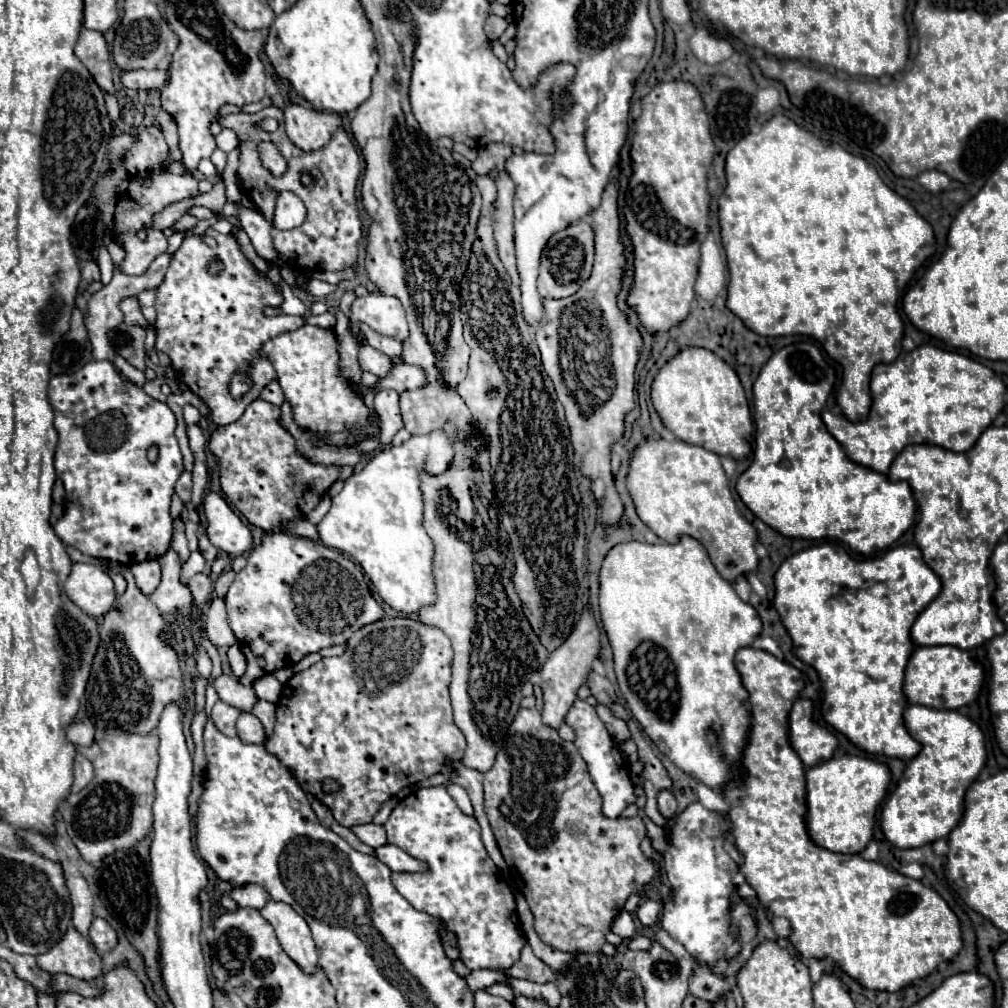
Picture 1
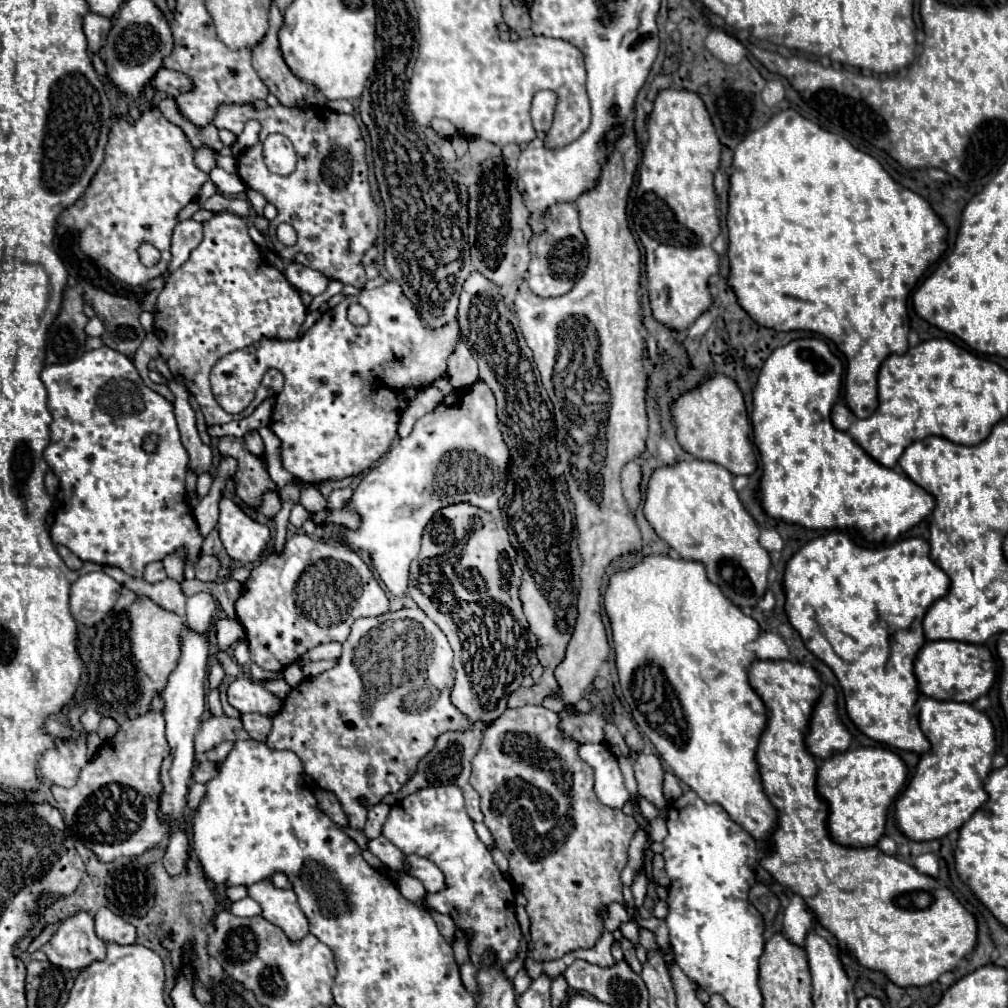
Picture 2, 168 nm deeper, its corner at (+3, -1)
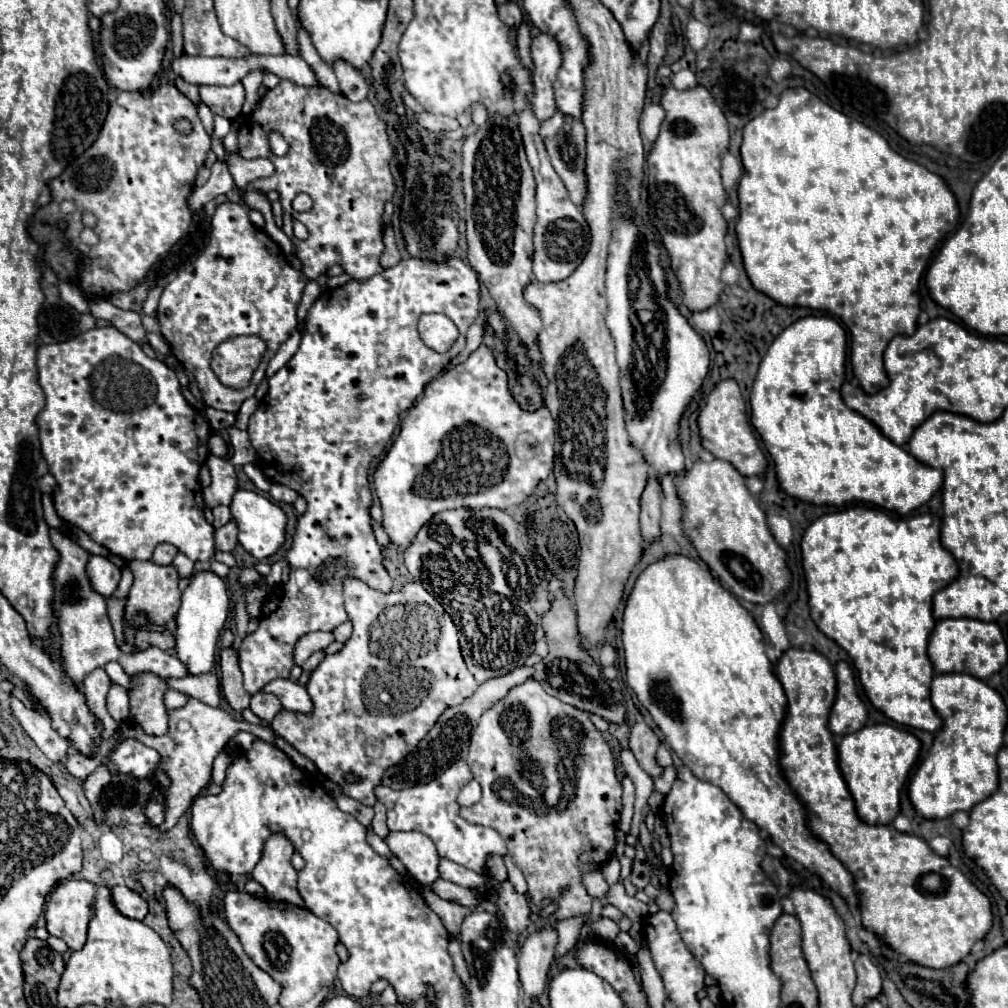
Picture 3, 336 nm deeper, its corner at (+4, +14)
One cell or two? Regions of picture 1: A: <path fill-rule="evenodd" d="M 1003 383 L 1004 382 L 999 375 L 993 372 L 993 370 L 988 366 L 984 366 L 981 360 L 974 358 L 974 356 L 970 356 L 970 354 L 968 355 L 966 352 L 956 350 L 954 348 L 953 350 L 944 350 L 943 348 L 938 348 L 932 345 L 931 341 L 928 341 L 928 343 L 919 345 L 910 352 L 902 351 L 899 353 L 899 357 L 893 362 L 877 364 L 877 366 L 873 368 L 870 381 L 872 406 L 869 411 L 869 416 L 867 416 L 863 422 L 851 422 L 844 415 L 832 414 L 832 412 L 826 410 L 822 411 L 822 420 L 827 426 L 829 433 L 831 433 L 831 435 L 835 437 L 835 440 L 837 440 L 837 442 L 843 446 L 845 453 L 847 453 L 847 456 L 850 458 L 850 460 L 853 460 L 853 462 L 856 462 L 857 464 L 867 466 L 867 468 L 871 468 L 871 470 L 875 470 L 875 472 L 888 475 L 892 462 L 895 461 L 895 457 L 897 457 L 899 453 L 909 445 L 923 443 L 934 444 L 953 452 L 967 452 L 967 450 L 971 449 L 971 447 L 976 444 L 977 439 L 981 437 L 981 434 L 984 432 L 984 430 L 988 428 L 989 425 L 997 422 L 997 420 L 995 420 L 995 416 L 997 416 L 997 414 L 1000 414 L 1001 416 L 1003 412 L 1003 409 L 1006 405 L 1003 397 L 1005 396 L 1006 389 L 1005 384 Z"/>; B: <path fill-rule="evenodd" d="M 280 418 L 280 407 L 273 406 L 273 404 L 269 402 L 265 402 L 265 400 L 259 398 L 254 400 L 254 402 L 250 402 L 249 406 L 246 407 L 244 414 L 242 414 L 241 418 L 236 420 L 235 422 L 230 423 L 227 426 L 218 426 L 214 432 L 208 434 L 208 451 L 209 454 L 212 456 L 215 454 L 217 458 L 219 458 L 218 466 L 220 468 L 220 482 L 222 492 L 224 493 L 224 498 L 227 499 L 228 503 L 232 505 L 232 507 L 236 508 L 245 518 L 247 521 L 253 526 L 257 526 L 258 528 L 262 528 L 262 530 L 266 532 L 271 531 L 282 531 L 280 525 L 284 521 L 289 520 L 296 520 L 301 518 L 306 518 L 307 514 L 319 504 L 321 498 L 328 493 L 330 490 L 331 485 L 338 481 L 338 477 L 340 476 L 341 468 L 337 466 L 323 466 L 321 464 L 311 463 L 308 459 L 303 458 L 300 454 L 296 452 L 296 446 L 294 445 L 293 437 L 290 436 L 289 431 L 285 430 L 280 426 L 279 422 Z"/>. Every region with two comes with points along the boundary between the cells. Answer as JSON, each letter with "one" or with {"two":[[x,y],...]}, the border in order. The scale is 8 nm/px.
{"A":"one","B":"one"}

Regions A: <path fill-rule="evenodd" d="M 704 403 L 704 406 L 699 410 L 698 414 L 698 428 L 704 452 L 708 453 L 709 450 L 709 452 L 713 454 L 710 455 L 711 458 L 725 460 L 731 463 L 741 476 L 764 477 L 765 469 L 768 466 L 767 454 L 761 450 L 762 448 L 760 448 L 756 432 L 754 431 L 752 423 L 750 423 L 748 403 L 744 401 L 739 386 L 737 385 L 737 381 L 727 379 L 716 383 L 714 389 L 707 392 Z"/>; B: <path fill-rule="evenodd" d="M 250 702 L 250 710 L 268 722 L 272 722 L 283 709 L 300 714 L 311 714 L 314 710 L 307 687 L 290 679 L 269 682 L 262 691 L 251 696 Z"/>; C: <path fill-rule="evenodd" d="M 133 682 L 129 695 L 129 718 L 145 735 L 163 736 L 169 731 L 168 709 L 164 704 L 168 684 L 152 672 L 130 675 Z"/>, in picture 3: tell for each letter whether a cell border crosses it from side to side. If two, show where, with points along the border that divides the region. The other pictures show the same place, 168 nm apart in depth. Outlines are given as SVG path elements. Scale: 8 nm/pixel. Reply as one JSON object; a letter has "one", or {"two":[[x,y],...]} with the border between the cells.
{"A":"one","B":{"two":[[262,691],[274,693],[284,708]]},"C":"one"}

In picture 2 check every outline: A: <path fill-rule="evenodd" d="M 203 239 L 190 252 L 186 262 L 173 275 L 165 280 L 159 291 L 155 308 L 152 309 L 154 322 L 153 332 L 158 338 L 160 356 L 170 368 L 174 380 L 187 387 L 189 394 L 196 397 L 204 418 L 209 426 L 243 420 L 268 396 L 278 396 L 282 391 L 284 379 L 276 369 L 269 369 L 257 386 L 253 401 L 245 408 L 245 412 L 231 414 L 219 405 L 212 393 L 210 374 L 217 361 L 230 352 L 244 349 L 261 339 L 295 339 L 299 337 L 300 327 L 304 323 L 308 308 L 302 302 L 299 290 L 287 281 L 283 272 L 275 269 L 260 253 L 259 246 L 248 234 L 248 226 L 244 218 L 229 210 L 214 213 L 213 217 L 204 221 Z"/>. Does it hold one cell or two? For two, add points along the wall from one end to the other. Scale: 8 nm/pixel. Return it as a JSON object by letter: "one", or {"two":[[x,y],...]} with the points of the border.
{"A":"one"}

